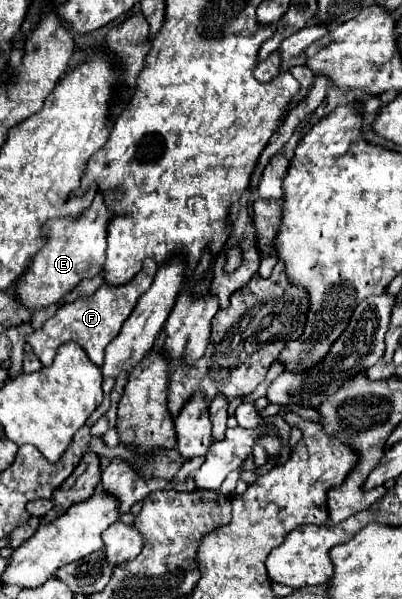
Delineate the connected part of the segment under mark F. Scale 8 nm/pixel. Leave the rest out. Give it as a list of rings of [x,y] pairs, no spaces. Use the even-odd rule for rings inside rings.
[[[145,259],[143,269],[125,285],[119,287],[111,287],[111,285],[103,285],[99,287],[93,295],[89,297],[79,297],[73,303],[65,303],[63,307],[57,309],[57,313],[47,319],[43,323],[41,329],[33,331],[31,335],[27,335],[27,343],[31,345],[31,349],[37,353],[39,361],[43,363],[43,367],[53,363],[53,355],[57,353],[57,347],[67,343],[67,341],[75,341],[79,343],[89,359],[95,365],[103,365],[103,355],[105,355],[105,347],[117,337],[123,321],[129,317],[129,313],[133,311],[137,299],[151,287],[153,277],[157,273],[157,263],[153,259]]]

